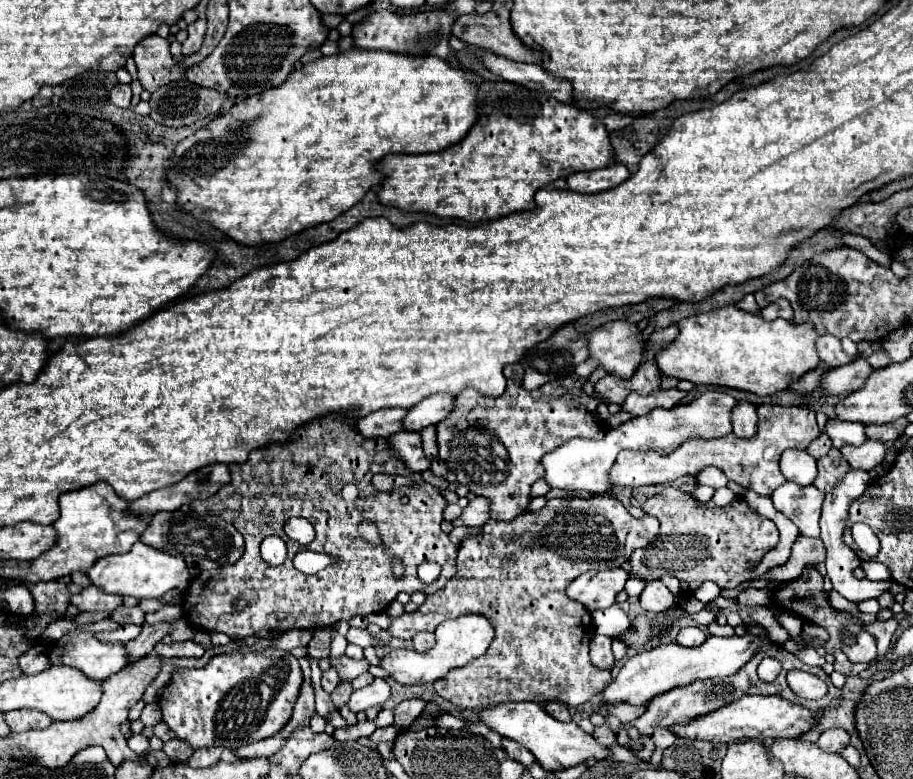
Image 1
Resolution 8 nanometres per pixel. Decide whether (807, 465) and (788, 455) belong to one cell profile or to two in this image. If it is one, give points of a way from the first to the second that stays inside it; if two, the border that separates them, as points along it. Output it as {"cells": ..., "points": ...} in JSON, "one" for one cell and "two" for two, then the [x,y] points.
{"cells":"one","points":[[794,466]]}

